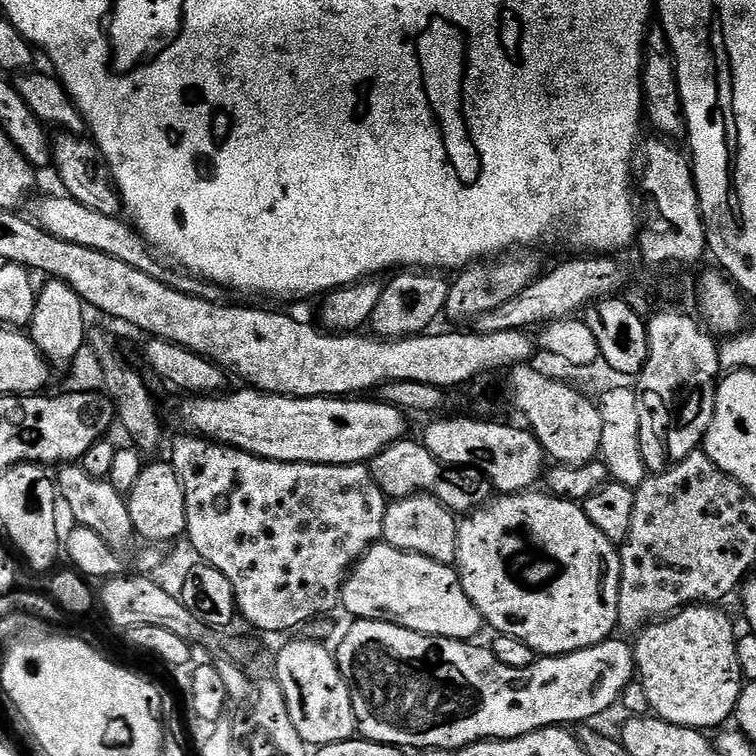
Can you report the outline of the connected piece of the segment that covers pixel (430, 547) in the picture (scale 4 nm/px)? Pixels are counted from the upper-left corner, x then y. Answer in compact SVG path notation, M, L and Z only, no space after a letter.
M427 494L407 496L401 500L392 500L384 519L383 543L396 547L400 551L424 555L434 562L455 565L458 550L457 517L442 502Z

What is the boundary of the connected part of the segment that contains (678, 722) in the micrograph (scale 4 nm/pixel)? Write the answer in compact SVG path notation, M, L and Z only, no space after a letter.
M694 604L681 608L679 612L649 624L635 637L634 659L638 682L646 690L649 709L674 726L697 730L719 729L724 726L719 724L733 719L742 687L736 649L738 632L732 629L731 618L720 608L723 607L710 604Z

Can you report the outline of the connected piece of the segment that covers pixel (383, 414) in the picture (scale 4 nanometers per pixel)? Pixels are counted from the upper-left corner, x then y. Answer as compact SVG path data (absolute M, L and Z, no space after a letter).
M251 386L241 387L241 392L232 392L229 396L224 394L205 394L202 396L192 396L184 398L180 404L180 424L185 433L195 434L203 439L213 441L218 444L227 444L230 448L236 448L240 452L245 452L251 456L257 456L263 460L277 460L287 464L364 464L372 461L378 453L386 446L405 439L408 428L409 417L401 409L395 408L392 404L386 404L379 399L373 398L337 398L334 396L306 396L297 398L295 396L272 396L268 392L261 392Z

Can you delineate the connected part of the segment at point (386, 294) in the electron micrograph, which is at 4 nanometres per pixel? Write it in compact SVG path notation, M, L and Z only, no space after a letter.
M400 270L395 273L385 283L382 290L382 299L379 300L378 306L374 309L374 314L370 321L370 328L377 337L398 340L401 336L418 336L429 331L428 328L436 319L441 319L446 298L448 297L449 277L441 274L436 270Z

